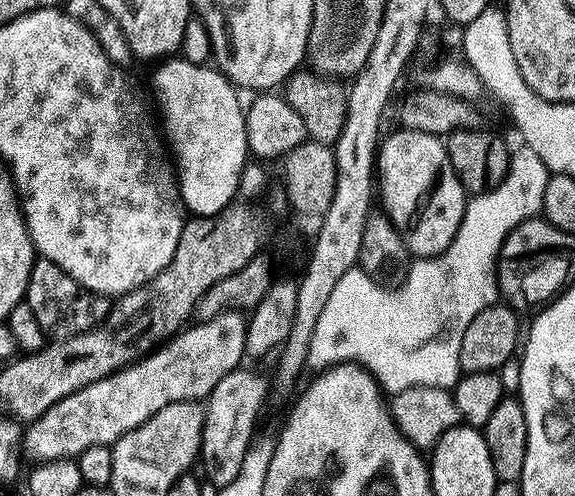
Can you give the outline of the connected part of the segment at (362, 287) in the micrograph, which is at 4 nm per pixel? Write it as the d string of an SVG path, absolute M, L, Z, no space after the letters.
M521 146L519 150L520 151L513 150L511 152L508 160L508 172L504 180L502 180L497 187L491 187L488 191L481 191L473 194L471 198L465 202L462 223L458 225L458 231L454 233L454 239L450 241L448 248L440 255L432 255L429 259L413 258L411 262L407 264L402 278L395 285L385 285L383 282L372 279L365 271L360 270L359 266L352 267L338 280L338 285L334 285L334 289L330 293L330 298L328 298L326 305L322 309L322 314L318 316L318 325L314 325L314 337L310 337L310 349L308 350L307 362L309 368L316 367L315 369L327 369L336 367L339 363L354 363L363 367L365 371L369 371L369 373L375 377L376 382L379 383L381 392L384 393L405 391L411 387L443 387L445 389L455 387L462 374L460 370L462 337L465 335L468 326L470 326L470 321L474 321L474 317L478 317L478 313L482 313L482 309L493 306L498 299L496 257L500 254L500 250L504 244L504 238L518 225L522 225L522 221L537 218L542 212L542 193L546 193L546 181L548 180L550 172L542 161L542 157L538 157L538 153L534 153L530 148L525 146Z

